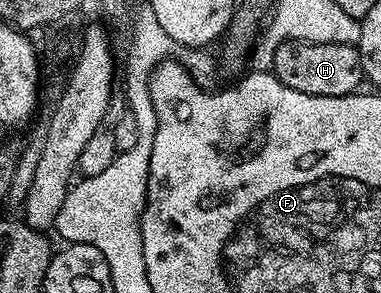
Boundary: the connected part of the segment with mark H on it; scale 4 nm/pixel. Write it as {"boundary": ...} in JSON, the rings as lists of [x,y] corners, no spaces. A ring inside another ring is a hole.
{"boundary":[[[289,39],[274,53],[271,70],[276,78],[298,93],[318,97],[355,95],[365,82],[359,46],[350,43],[308,43],[305,39]]]}

